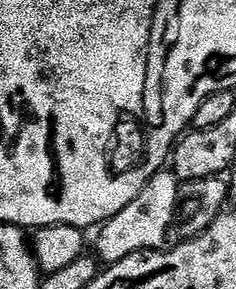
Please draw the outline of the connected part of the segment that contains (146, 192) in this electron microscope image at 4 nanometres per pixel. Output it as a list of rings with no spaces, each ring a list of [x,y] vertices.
[[[160,170],[145,185],[142,193],[138,193],[138,197],[134,197],[134,201],[130,201],[130,205],[122,209],[122,213],[118,213],[99,228],[100,236],[96,239],[94,251],[101,264],[117,263],[139,251],[159,251],[169,242],[168,230],[171,232],[174,227],[180,184],[181,180],[171,170]]]

